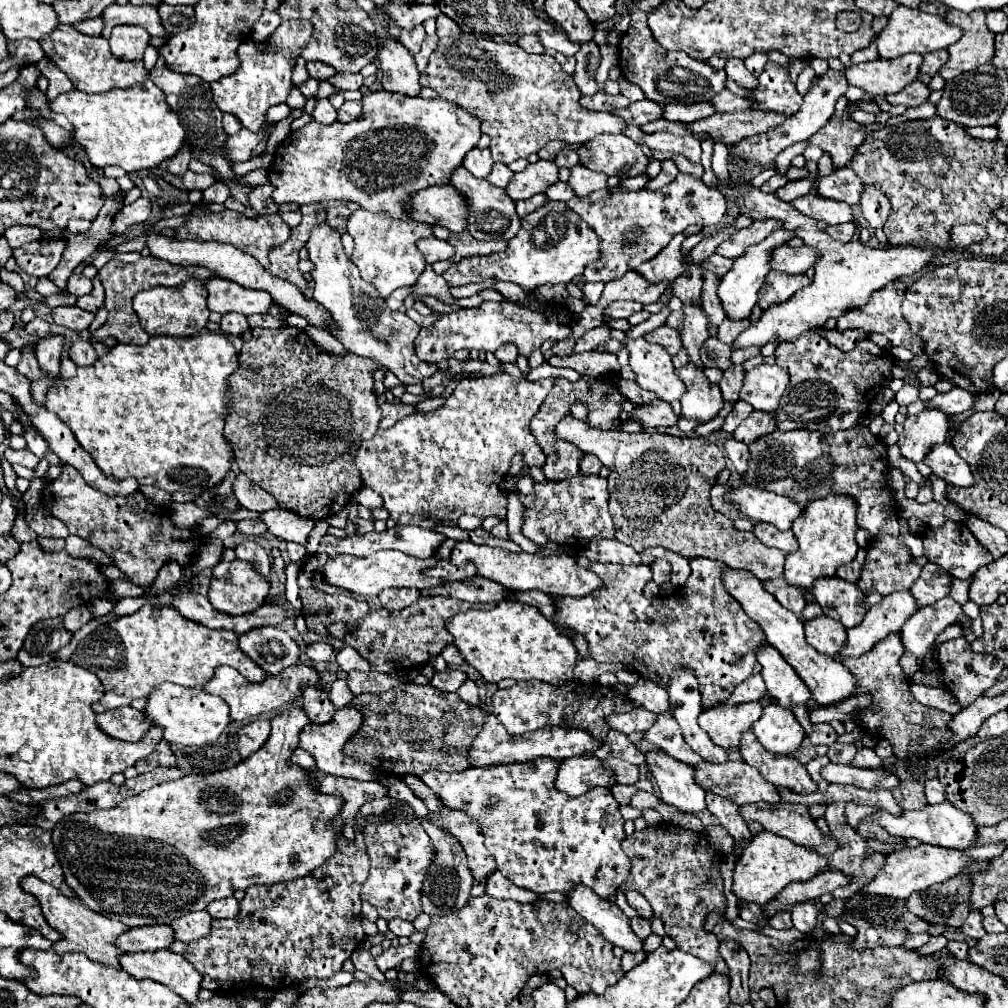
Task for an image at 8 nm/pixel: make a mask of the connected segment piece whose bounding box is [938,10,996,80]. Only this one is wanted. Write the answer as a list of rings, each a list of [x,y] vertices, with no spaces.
[[[948,10],[946,22],[960,26],[964,36],[948,48],[950,58],[940,68],[940,76],[944,80],[952,80],[954,76],[962,72],[970,72],[978,68],[980,64],[988,64],[994,58],[994,32],[986,26],[986,12],[976,10],[970,14],[964,14],[960,10]]]

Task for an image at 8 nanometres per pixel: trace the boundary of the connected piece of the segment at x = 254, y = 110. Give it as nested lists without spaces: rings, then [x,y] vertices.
[[[286,20],[268,42],[246,40],[240,44],[240,68],[232,76],[224,76],[212,82],[212,96],[222,112],[230,112],[240,118],[242,126],[256,132],[264,124],[264,116],[270,106],[280,104],[292,90],[292,68],[300,58],[300,52],[314,36],[314,26],[308,20]]]

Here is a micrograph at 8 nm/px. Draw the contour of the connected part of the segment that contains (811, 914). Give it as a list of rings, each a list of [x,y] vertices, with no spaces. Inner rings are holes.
[[[796,904],[796,908],[792,908],[792,922],[798,932],[810,934],[816,930],[818,912],[812,904]]]

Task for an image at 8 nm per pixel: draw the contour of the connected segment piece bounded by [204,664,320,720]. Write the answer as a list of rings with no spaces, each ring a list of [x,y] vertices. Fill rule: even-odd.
[[[306,664],[284,668],[284,672],[280,672],[278,676],[268,676],[264,682],[258,682],[258,684],[248,682],[240,672],[236,672],[230,666],[220,666],[220,668],[216,668],[214,678],[208,682],[208,686],[204,686],[204,690],[212,692],[228,702],[232,720],[252,720],[252,718],[258,718],[260,714],[270,714],[274,710],[280,710],[280,708],[300,700],[304,686],[320,686],[318,670],[314,670],[312,666],[306,666]]]

